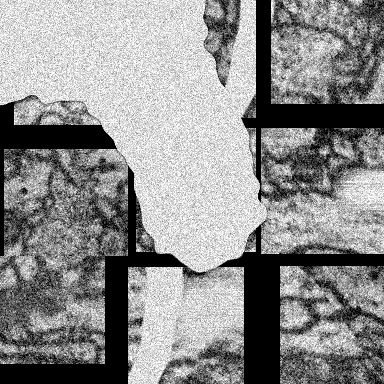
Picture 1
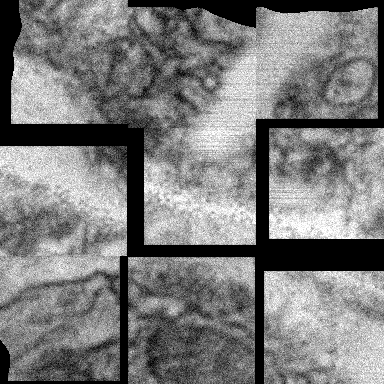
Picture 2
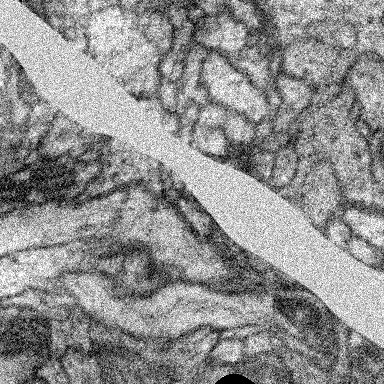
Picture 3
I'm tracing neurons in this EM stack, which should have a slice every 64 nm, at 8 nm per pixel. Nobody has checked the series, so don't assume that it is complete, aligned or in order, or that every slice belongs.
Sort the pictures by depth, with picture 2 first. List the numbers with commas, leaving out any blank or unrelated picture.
2, 1, 3

